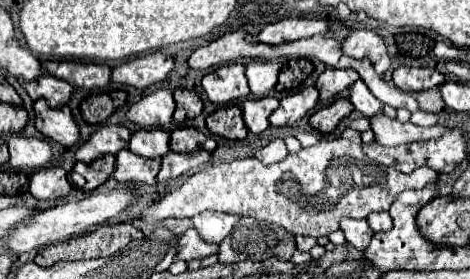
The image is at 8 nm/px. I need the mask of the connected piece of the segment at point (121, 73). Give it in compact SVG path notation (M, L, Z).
M153 52L129 60L125 64L113 66L111 82L127 84L133 88L149 88L157 82L163 82L171 70L173 70L173 58L161 52Z

